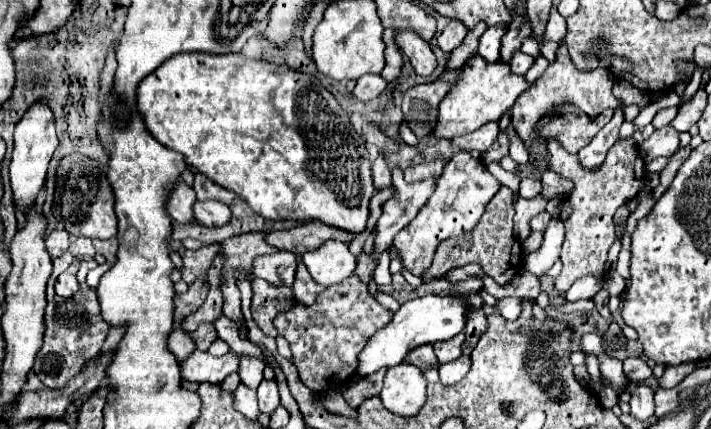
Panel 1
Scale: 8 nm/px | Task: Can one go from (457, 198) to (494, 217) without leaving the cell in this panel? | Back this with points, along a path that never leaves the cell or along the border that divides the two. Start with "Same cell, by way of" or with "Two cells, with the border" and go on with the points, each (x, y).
Two cells, with the border (425, 271), (432, 264), (439, 244), (449, 238), (470, 232), (485, 213), (489, 200), (497, 194), (502, 186)

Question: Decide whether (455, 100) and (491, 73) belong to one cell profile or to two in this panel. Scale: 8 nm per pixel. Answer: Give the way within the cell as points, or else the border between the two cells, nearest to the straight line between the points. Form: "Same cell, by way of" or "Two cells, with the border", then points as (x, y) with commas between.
Same cell, by way of (474, 86)

